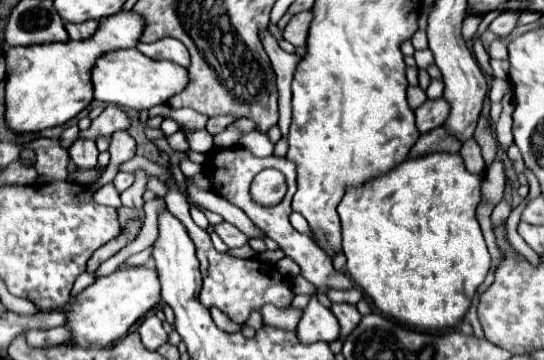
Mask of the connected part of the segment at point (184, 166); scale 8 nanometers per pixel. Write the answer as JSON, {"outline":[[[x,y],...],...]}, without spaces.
{"outline":[[[181,159],[179,167],[181,167],[181,171],[183,171],[183,175],[185,175],[185,177],[193,177],[193,175],[203,173],[203,169],[205,169],[203,165],[193,163],[193,161],[189,161],[189,159]]]}

